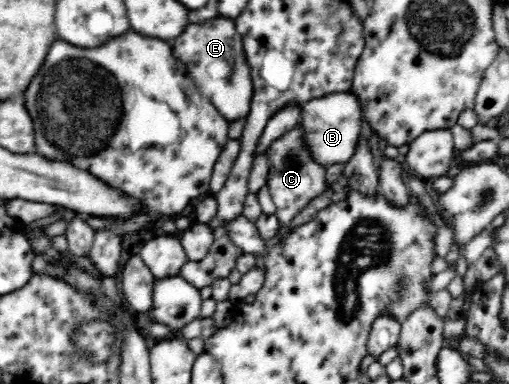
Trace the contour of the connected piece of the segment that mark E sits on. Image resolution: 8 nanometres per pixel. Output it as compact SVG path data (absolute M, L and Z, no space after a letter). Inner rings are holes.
M211 17L206 21L191 22L171 44L175 56L188 67L195 89L214 104L225 120L243 120L248 115L252 101L252 78L234 20Z

